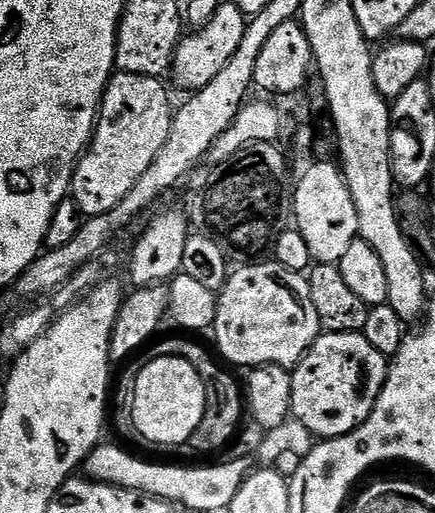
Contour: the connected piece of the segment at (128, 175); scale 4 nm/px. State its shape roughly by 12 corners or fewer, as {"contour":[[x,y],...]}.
{"contour":[[116,71],[72,174],[81,216],[110,213],[172,132],[160,79]]}

